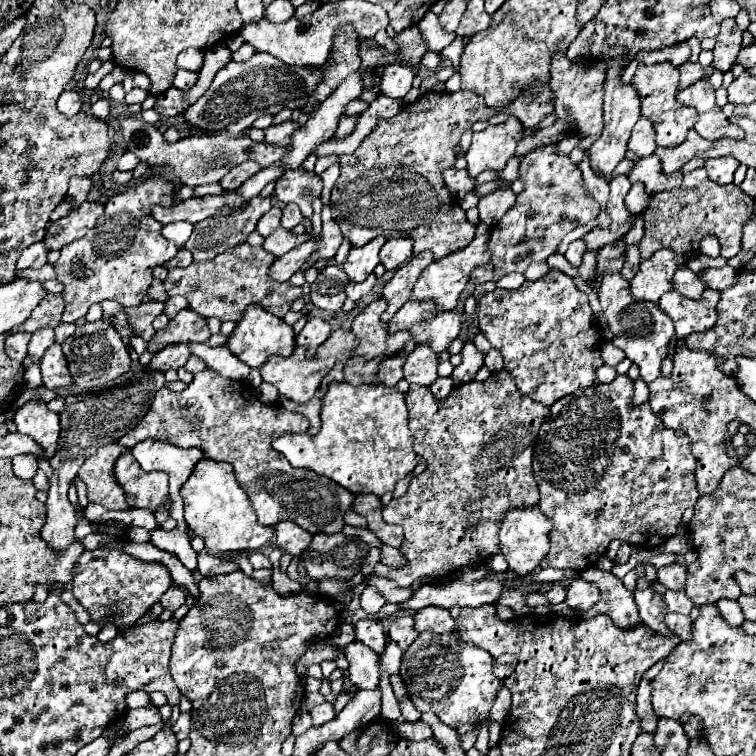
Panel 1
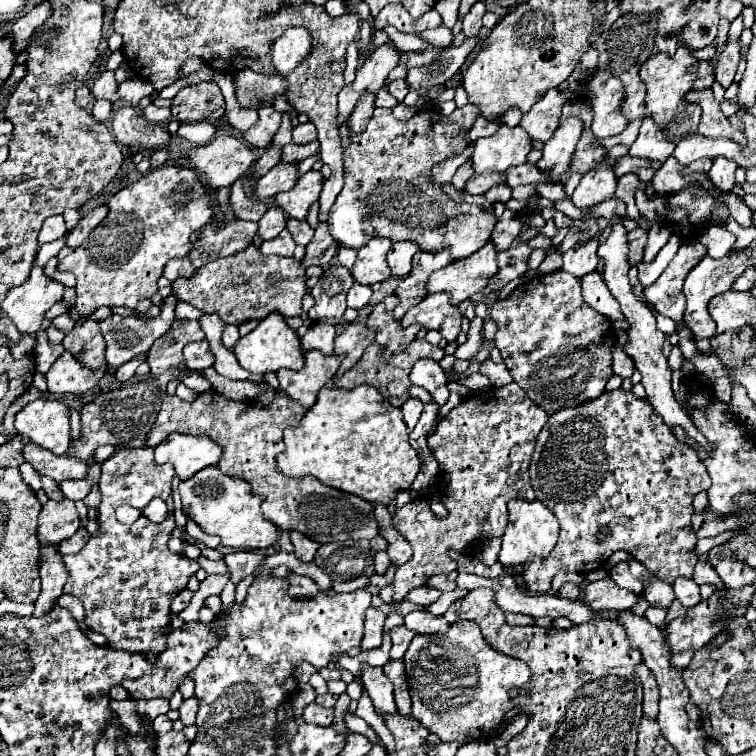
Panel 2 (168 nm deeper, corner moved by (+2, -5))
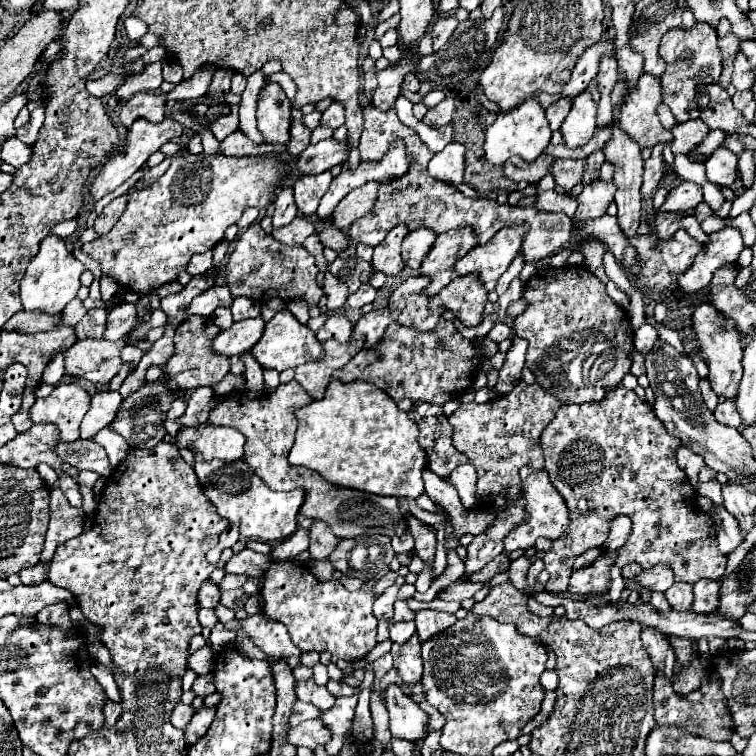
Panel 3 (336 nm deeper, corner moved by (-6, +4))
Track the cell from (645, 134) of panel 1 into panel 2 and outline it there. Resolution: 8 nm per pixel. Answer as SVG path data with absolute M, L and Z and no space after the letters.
M646 118L636 142L630 146L628 154L636 158L650 158L650 160L660 160L664 162L666 158L672 156L676 144L668 142L662 130L654 124L652 118Z

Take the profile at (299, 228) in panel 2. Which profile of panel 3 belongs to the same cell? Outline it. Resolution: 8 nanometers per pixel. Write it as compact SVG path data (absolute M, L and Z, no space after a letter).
M328 225L328 227L324 227L324 229L320 229L320 231L316 231L318 233L318 237L320 237L320 243L324 245L324 247L330 247L330 249L334 249L334 251L340 251L340 249L346 249L348 247L348 237L346 237L346 233L342 233L338 227L334 227L334 225Z

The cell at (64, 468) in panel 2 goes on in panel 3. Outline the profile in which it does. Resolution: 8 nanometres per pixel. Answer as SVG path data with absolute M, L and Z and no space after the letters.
M78 439L74 443L60 443L54 449L54 453L58 453L58 457L68 461L68 465L76 467L78 471L88 469L88 471L96 471L98 475L104 475L104 477L108 477L112 471L104 447L100 447L92 439Z

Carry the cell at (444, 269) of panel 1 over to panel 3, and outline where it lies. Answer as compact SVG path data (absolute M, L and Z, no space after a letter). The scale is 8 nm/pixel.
M526 225L500 229L486 245L476 245L454 265L456 275L478 273L482 283L498 281L498 277L508 269L512 259L518 255L522 245L522 235Z

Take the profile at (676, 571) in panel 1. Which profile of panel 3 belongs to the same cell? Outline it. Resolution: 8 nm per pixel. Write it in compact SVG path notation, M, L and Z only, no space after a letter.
M696 581L694 583L694 603L692 603L692 611L696 613L714 613L718 607L718 589L720 583L716 581Z

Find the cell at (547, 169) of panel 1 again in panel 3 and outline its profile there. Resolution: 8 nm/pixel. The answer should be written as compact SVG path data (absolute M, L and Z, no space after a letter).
M584 91L574 99L574 105L560 127L560 133L564 137L564 147L576 149L586 145L594 129L596 129L596 105L590 93Z

